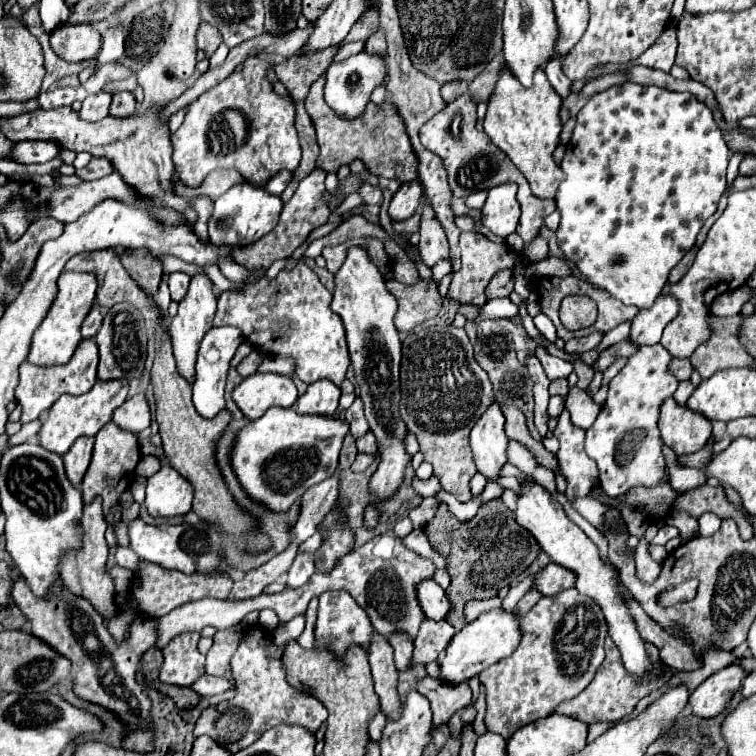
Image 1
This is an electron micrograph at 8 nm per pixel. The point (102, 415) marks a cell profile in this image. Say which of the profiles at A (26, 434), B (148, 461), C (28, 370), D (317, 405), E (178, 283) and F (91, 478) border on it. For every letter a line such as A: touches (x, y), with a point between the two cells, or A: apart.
A: touches (38, 429)
B: apart
C: touches (69, 394)
D: apart
E: apart
F: touches (102, 426)

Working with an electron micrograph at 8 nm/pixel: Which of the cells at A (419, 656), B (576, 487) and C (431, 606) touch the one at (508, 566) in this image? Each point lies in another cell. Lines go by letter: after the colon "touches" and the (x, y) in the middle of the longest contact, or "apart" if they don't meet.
A: touches (450, 624)
B: apart
C: touches (448, 602)

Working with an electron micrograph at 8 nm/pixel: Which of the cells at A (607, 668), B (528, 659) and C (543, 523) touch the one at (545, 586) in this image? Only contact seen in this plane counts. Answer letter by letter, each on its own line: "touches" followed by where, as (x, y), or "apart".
A: apart
B: touches (559, 592)
C: touches (567, 569)

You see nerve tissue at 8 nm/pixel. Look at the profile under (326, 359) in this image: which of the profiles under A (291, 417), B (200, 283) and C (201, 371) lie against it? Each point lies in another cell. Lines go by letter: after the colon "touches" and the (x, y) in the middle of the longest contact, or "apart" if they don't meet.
A: apart
B: touches (216, 310)
C: touches (231, 325)

